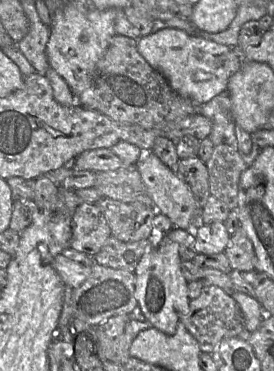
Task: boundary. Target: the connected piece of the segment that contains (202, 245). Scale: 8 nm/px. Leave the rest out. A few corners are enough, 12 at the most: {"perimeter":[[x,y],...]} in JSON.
{"perimeter":[[195,222],[197,254],[223,253],[230,235],[223,222]]}

